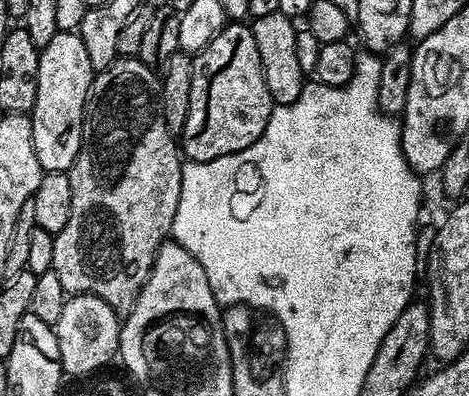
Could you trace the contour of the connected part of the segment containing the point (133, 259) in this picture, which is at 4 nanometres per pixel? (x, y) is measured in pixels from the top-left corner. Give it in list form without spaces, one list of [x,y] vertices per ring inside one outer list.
[[[137,56],[119,57],[106,69],[95,72],[94,81],[90,85],[90,94],[86,96],[86,115],[82,119],[82,146],[78,152],[78,158],[68,170],[72,183],[72,215],[68,215],[68,224],[64,231],[54,234],[54,250],[52,251],[52,263],[56,275],[60,279],[60,287],[68,295],[75,293],[87,293],[96,295],[112,307],[119,315],[125,315],[132,311],[132,307],[138,301],[140,291],[150,274],[150,268],[154,266],[156,251],[162,246],[162,242],[171,236],[170,228],[176,219],[176,207],[180,203],[180,183],[182,182],[182,167],[184,164],[183,154],[180,152],[179,142],[175,134],[164,123],[162,114],[162,102],[160,94],[162,83],[159,74],[149,69]]]

